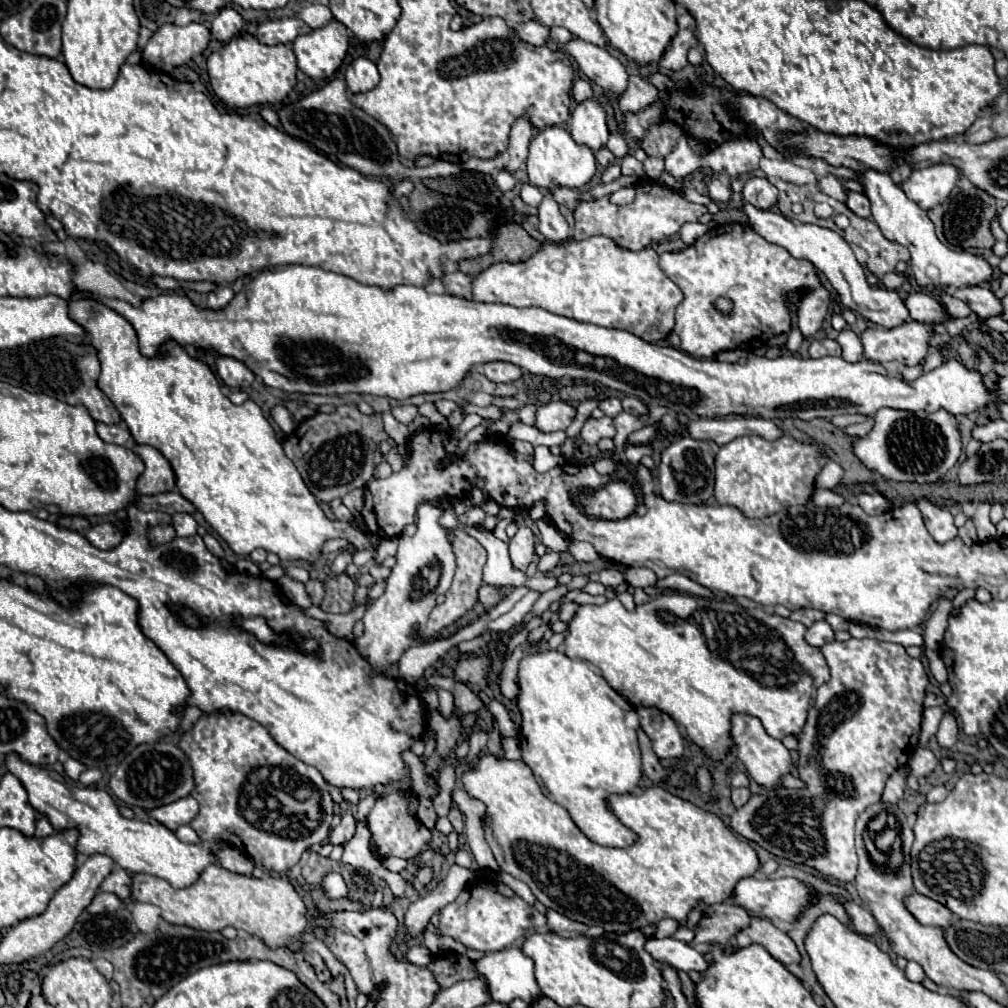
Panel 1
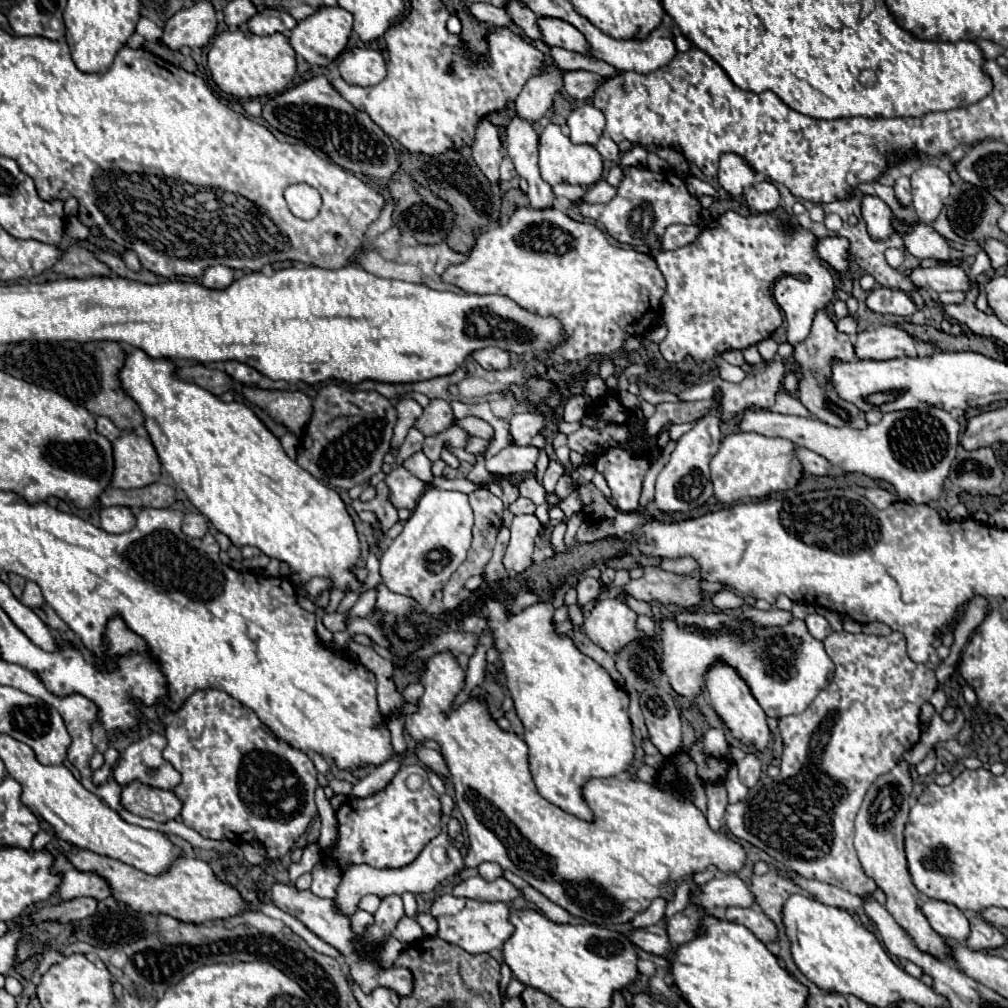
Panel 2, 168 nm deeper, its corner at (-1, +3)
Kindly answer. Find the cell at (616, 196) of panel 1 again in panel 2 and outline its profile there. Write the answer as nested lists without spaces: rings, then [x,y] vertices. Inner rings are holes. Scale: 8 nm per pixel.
[[[602,179],[602,181],[598,181],[596,185],[592,185],[590,189],[586,189],[584,197],[580,197],[580,199],[576,199],[576,201],[572,201],[572,203],[574,203],[574,207],[578,207],[578,205],[582,205],[582,203],[608,203],[614,195],[616,195],[616,187],[610,187],[610,185]]]

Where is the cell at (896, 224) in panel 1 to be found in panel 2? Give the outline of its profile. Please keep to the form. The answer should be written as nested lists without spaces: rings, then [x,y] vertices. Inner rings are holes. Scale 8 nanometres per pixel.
[[[894,217],[894,227],[904,237],[904,245],[914,257],[918,257],[918,259],[934,257],[934,259],[946,261],[950,265],[960,265],[962,253],[952,249],[946,243],[946,239],[932,229],[932,225],[926,225],[926,223],[906,225],[904,221]]]

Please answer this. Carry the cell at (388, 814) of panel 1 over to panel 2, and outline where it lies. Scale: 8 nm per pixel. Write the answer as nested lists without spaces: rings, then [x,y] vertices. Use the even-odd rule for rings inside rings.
[[[402,765],[396,777],[378,793],[358,799],[346,797],[346,801],[336,809],[338,821],[338,839],[336,843],[322,851],[322,861],[338,867],[340,871],[350,865],[368,863],[376,869],[398,869],[410,865],[418,853],[424,849],[430,839],[440,833],[440,795],[428,783],[428,773],[420,765]],[[410,773],[418,773],[424,777],[424,785],[418,791],[410,791],[406,787],[406,777]]]

